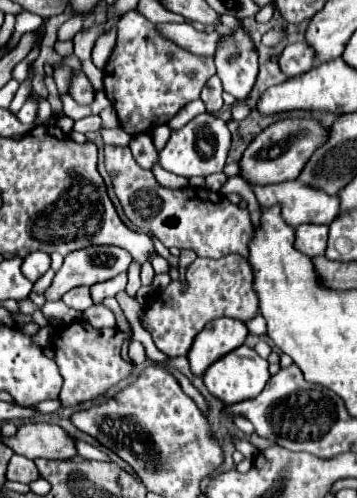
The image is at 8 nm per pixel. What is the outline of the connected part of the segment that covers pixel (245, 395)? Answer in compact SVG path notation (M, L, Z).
M241 345L241 347L233 349L233 351L229 351L227 355L219 357L213 365L209 365L205 375L203 375L203 381L205 381L207 389L209 389L209 393L219 397L225 405L233 405L237 401L253 399L263 391L265 383L271 377L267 367L269 367L269 363L263 357L259 357L255 353L255 349L251 349L247 345Z

